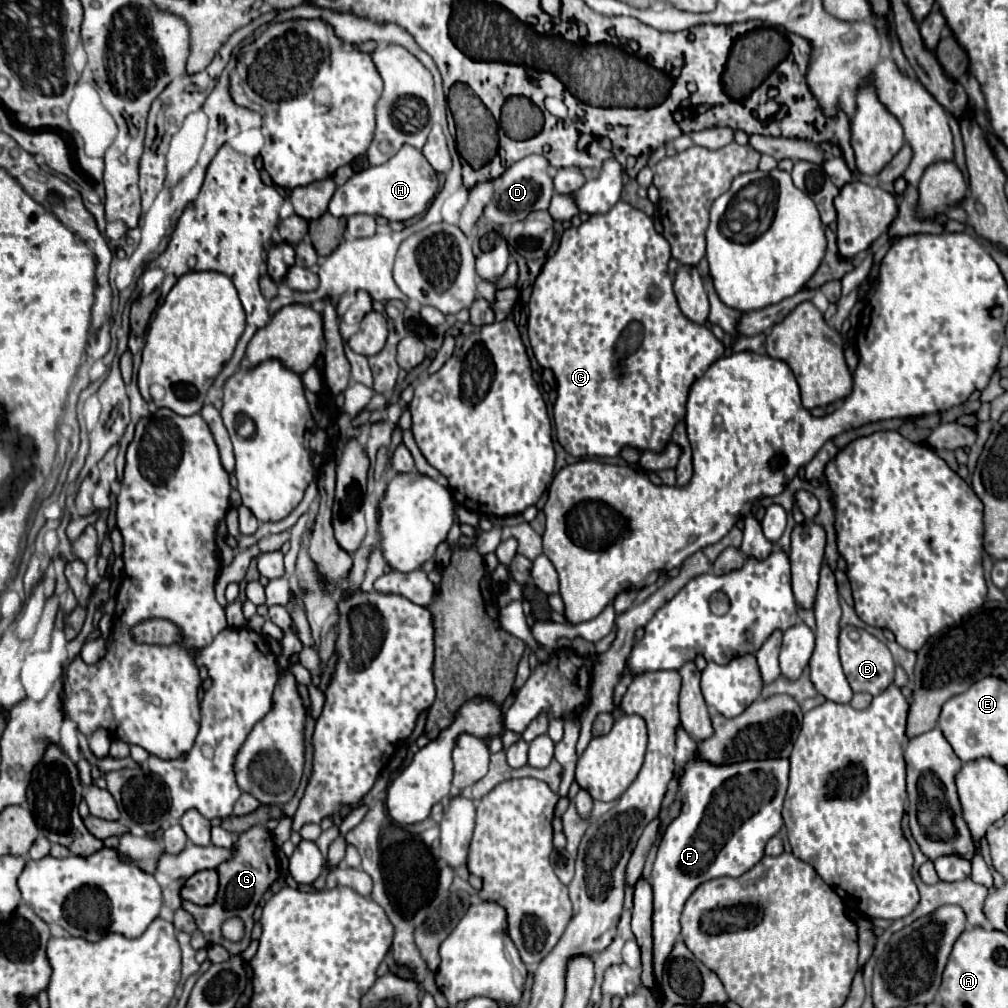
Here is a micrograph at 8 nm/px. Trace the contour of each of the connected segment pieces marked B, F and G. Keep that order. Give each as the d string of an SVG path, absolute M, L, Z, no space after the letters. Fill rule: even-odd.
M851 625L841 629L841 635L839 635L839 657L841 657L841 663L843 663L845 677L847 677L851 689L855 693L879 695L893 683L895 663L891 659L891 653L889 653L887 645L881 643L879 639L875 639L873 635L869 635L865 629L857 629L857 627L851 627Z
M679 727L677 729L677 753L675 765L679 769L679 793L681 793L681 815L665 829L659 843L657 859L651 873L653 887L653 967L657 981L661 979L663 963L679 939L679 917L689 895L705 881L715 877L739 877L753 869L765 851L765 843L779 833L783 819L781 807L789 783L789 759L763 759L763 761L741 761L731 765L711 765L699 757L699 745Z
M257 825L257 827L243 831L239 835L239 839L235 841L235 845L231 847L233 859L229 859L217 867L217 871L219 871L219 895L217 895L215 903L209 907L199 907L199 905L189 901L183 901L183 907L195 917L197 928L203 931L207 943L223 945L231 955L239 955L241 951L245 951L249 947L251 929L253 929L253 913L255 913L263 893L279 877L277 847L275 847L275 851L273 851L273 847L275 847L275 843L273 843L273 837L271 837L267 827ZM235 915L239 915L245 921L245 939L241 939L239 943L231 943L231 941L223 939L223 935L221 935L221 923L229 917L235 917Z

